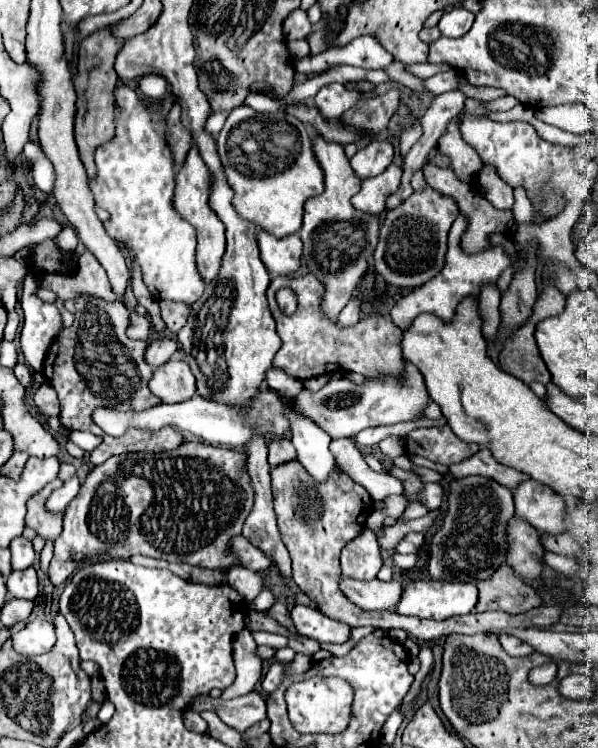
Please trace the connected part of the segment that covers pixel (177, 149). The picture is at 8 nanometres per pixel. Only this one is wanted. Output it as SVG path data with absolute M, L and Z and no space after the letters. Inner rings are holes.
M174 102L172 110L168 114L166 138L168 138L168 144L170 144L172 152L174 152L176 164L182 164L184 158L186 158L186 152L190 150L190 132L184 128L178 110L180 110L180 106L178 106L178 102Z

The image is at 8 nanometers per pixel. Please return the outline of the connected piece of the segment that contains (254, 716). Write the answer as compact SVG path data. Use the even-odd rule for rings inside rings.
M248 692L232 700L222 700L222 698L214 700L208 696L200 696L194 700L194 708L214 710L222 718L222 722L236 728L238 732L244 732L266 718L266 700L258 692Z

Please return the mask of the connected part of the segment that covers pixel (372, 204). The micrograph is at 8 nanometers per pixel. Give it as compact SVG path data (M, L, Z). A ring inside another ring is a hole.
M390 164L382 174L364 180L362 190L352 198L352 206L364 214L380 216L384 212L386 198L398 190L400 176L402 168L398 164Z

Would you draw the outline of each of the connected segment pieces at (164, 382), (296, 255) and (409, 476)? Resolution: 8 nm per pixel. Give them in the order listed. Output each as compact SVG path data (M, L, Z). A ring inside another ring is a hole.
M172 358L166 364L154 368L154 376L148 382L152 394L166 404L176 404L192 398L194 386L196 378L182 358Z
M260 232L258 246L262 254L262 262L270 274L292 274L300 268L302 258L302 240L292 234L286 238L274 238L272 234Z
M392 466L392 468L388 468L388 472L390 472L390 474L394 474L396 478L400 478L400 480L404 482L404 488L406 488L406 492L404 492L404 494L408 494L408 496L414 496L414 494L422 488L420 478L418 478L416 474L408 472L408 470L400 470L400 468Z

